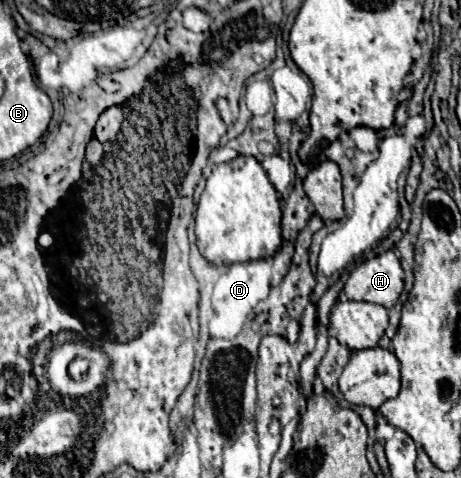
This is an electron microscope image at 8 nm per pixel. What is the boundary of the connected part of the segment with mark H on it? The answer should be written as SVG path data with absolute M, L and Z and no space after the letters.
M394 252L362 262L350 272L344 286L348 300L364 300L392 308L404 290L404 270Z

